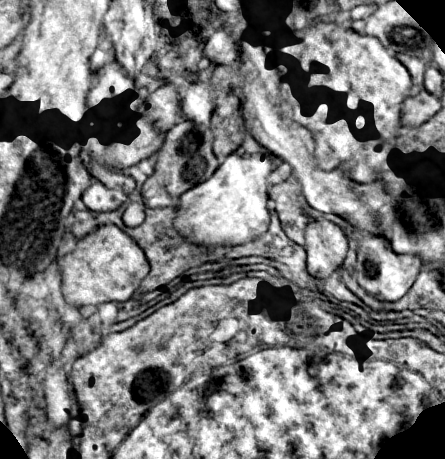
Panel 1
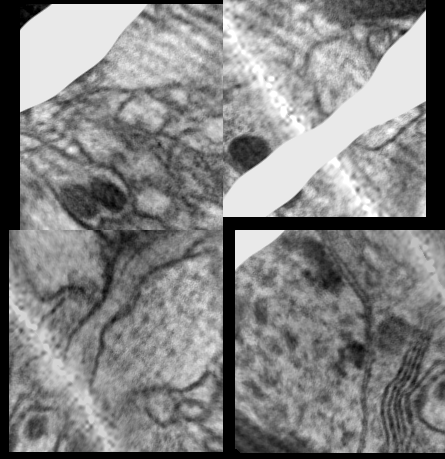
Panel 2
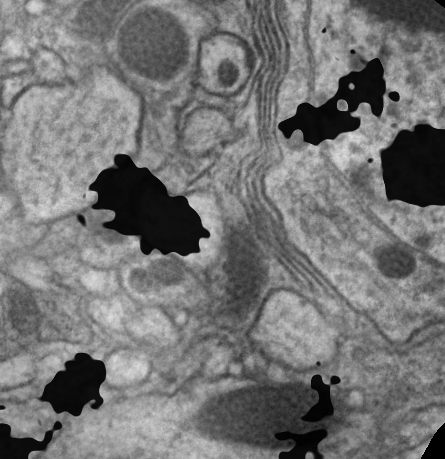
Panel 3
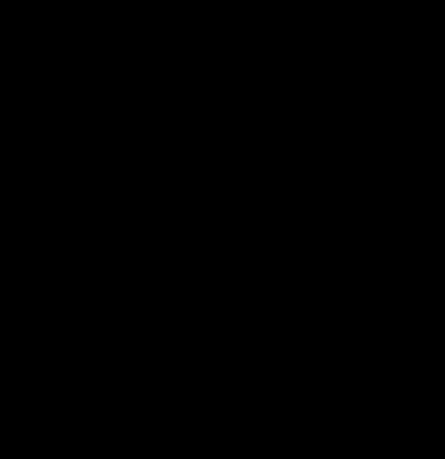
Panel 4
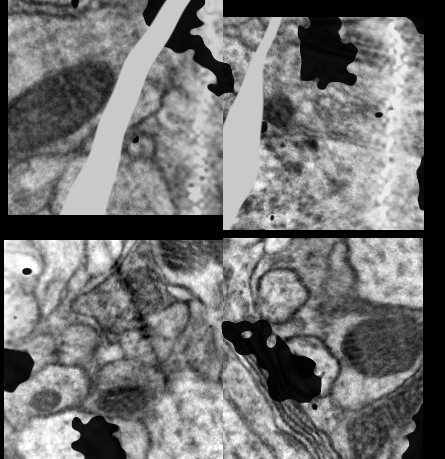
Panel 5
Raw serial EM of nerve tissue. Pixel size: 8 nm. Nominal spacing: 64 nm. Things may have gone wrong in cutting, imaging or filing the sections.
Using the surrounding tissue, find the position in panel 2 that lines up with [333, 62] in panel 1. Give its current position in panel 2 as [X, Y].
[193, 310]

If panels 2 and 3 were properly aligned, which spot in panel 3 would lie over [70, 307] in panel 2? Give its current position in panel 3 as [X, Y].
[180, 178]

